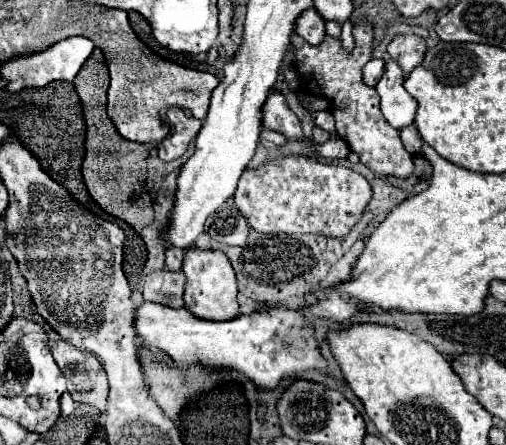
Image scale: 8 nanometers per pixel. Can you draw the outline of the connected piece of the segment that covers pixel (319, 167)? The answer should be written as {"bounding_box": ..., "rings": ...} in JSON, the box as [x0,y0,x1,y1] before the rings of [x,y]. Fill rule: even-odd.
{"bounding_box":[233,155,371,239],"rings":[[[283,155],[257,169],[245,169],[233,193],[235,207],[247,217],[255,231],[313,233],[337,239],[349,235],[371,197],[371,185],[361,173],[305,155]]]}

